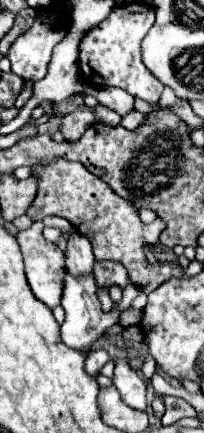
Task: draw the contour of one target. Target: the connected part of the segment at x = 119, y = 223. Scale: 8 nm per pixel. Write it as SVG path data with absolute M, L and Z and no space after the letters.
M54 161L52 165L36 167L34 175L40 179L40 185L38 185L38 195L26 215L30 215L36 221L40 221L46 215L58 215L68 219L76 229L80 229L80 233L84 233L90 239L96 261L122 263L128 271L130 281L136 287L142 287L144 293L158 289L166 279L172 277L170 273L162 273L164 267L162 263L158 265L148 263L142 251L142 245L146 241L156 241L160 237L164 229L164 221L156 217L150 225L144 225L138 217L138 209L130 201L116 195L108 183L94 177L80 163Z

